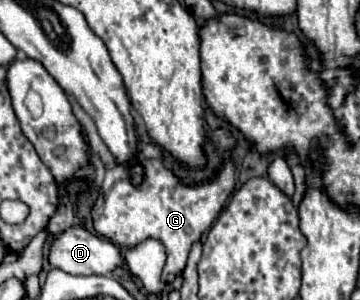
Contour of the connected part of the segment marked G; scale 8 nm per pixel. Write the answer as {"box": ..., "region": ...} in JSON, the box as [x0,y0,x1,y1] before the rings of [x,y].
{"box":[93,140,235,284],"region":[[[139,140],[139,162],[145,166],[145,180],[141,186],[133,186],[129,182],[129,174],[125,166],[115,166],[105,172],[105,188],[101,190],[95,206],[93,206],[93,224],[95,230],[115,242],[117,246],[137,246],[147,238],[155,238],[165,246],[167,262],[161,274],[161,282],[167,284],[175,276],[179,276],[187,264],[189,250],[193,242],[201,240],[203,232],[211,228],[213,220],[219,216],[227,198],[235,186],[235,164],[227,160],[219,170],[213,182],[201,186],[185,186],[181,180],[163,166],[161,148],[157,144],[143,144]]]}

